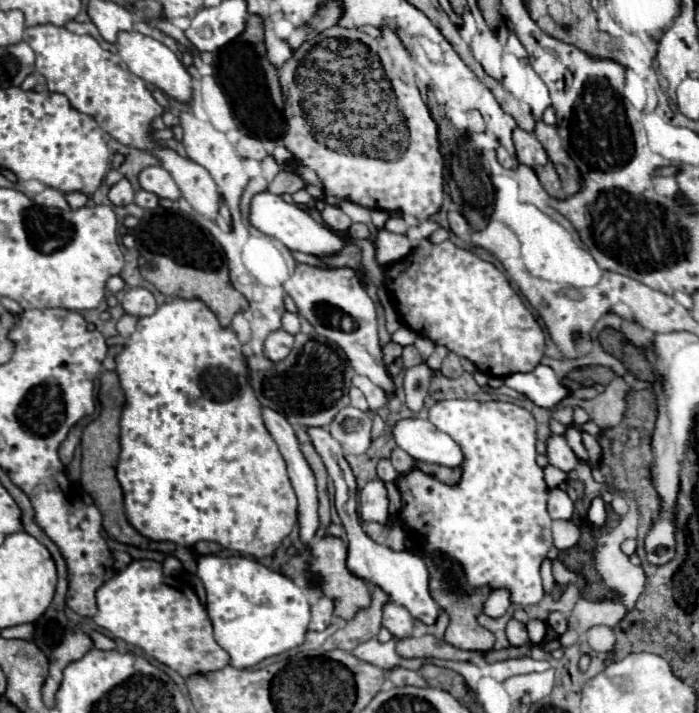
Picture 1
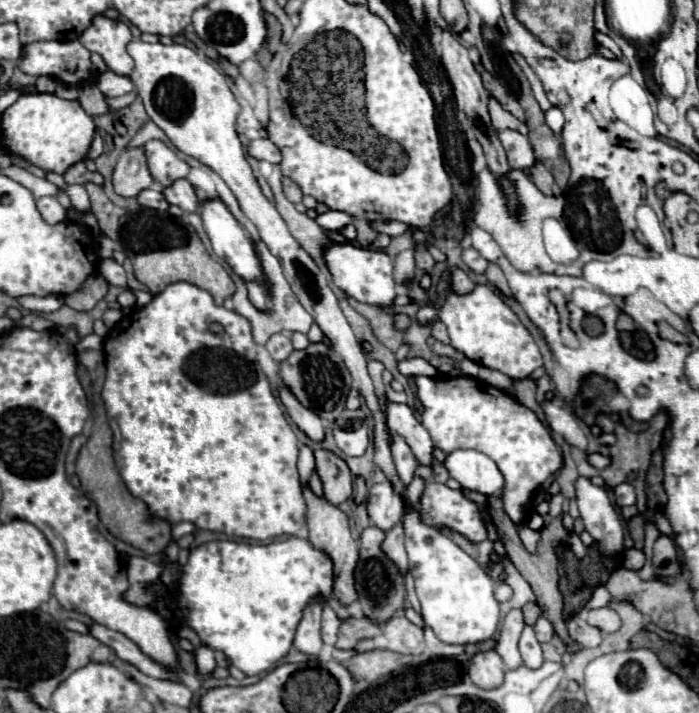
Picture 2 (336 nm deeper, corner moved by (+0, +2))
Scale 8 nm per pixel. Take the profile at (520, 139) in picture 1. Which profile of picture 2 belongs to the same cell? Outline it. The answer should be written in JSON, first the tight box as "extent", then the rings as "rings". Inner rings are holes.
{"extent":[500,129,536,169],"rings":[[[506,129],[500,131],[500,141],[508,153],[508,163],[512,169],[530,169],[536,163],[528,137],[520,135],[518,131]]]}

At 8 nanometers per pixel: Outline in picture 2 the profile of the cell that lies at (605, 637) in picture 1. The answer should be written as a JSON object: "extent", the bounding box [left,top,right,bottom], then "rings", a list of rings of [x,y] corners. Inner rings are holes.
{"extent":[586,607,620,633],"rings":[[[598,607],[598,609],[590,609],[586,621],[594,627],[598,627],[602,633],[614,633],[616,629],[620,629],[620,617],[614,609],[610,607]]]}

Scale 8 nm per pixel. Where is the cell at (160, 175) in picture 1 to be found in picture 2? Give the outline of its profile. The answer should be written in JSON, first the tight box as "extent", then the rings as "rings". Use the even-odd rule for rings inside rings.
{"extent":[162,179,198,213],"rings":[[[178,179],[178,181],[174,181],[172,187],[164,189],[162,193],[164,193],[164,197],[168,199],[170,205],[178,205],[180,209],[184,209],[188,213],[198,211],[198,197],[196,197],[194,187],[190,185],[190,181]]]}

